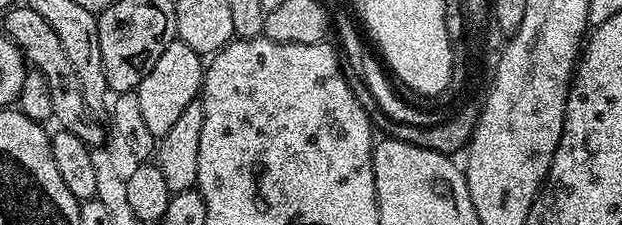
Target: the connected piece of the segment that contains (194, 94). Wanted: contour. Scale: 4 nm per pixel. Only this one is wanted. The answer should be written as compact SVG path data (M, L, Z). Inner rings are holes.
M176 38L169 46L165 46L165 54L157 58L157 66L153 66L149 74L145 74L137 89L141 98L141 114L145 117L145 123L149 125L149 134L156 138L169 134L169 130L177 122L177 117L185 111L185 106L200 99L204 71L204 57L189 50L189 46L185 46L183 40Z

